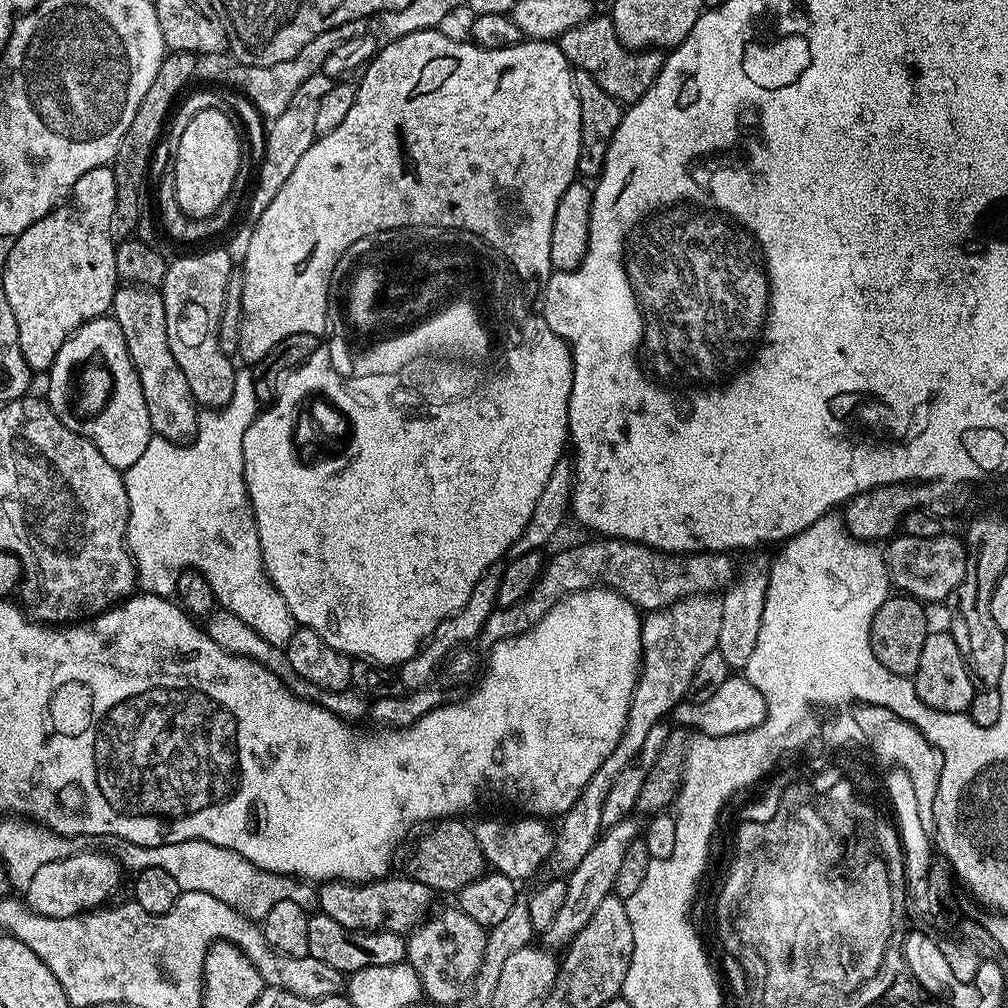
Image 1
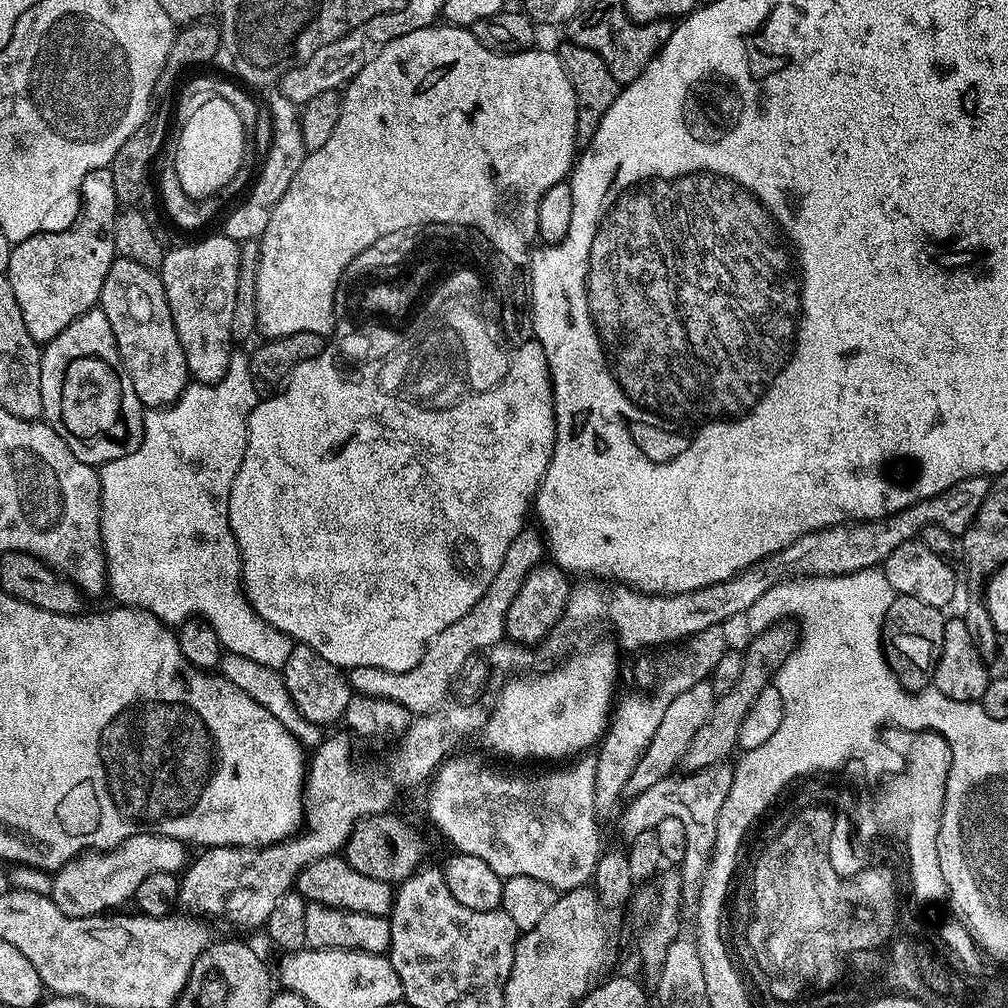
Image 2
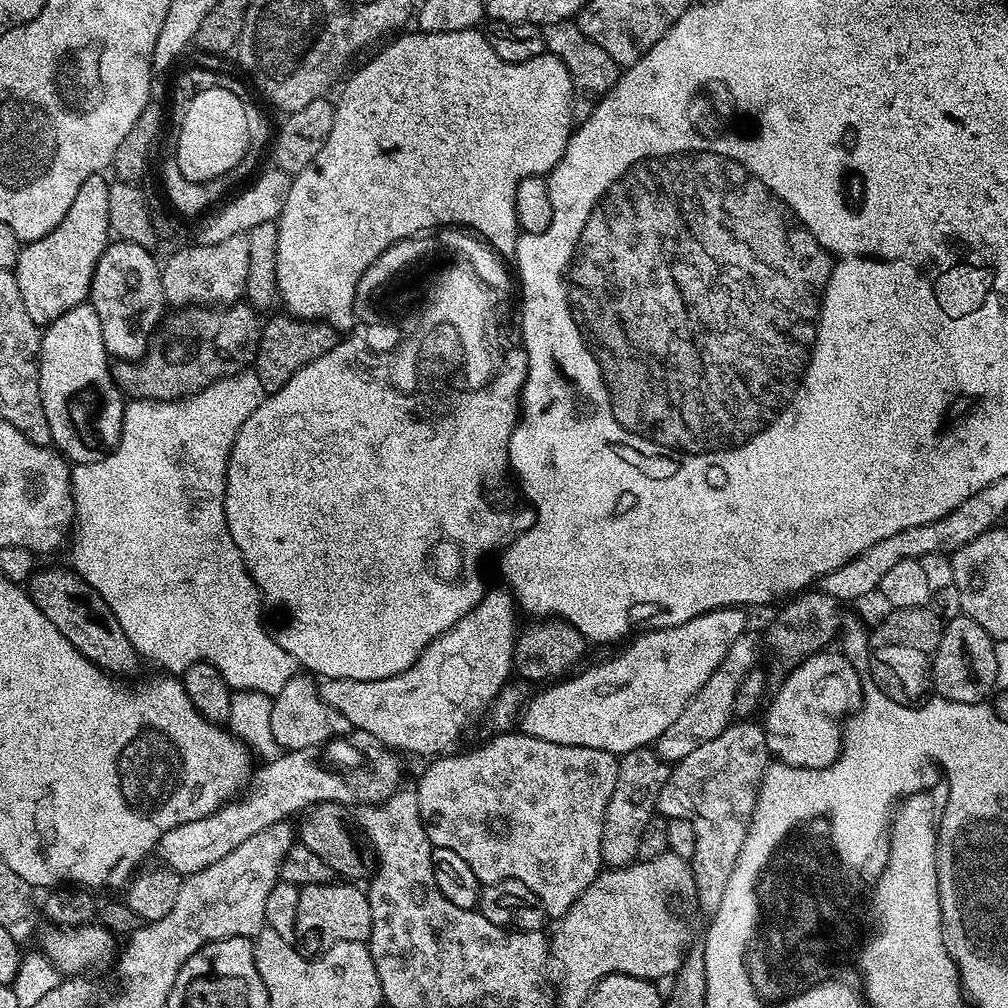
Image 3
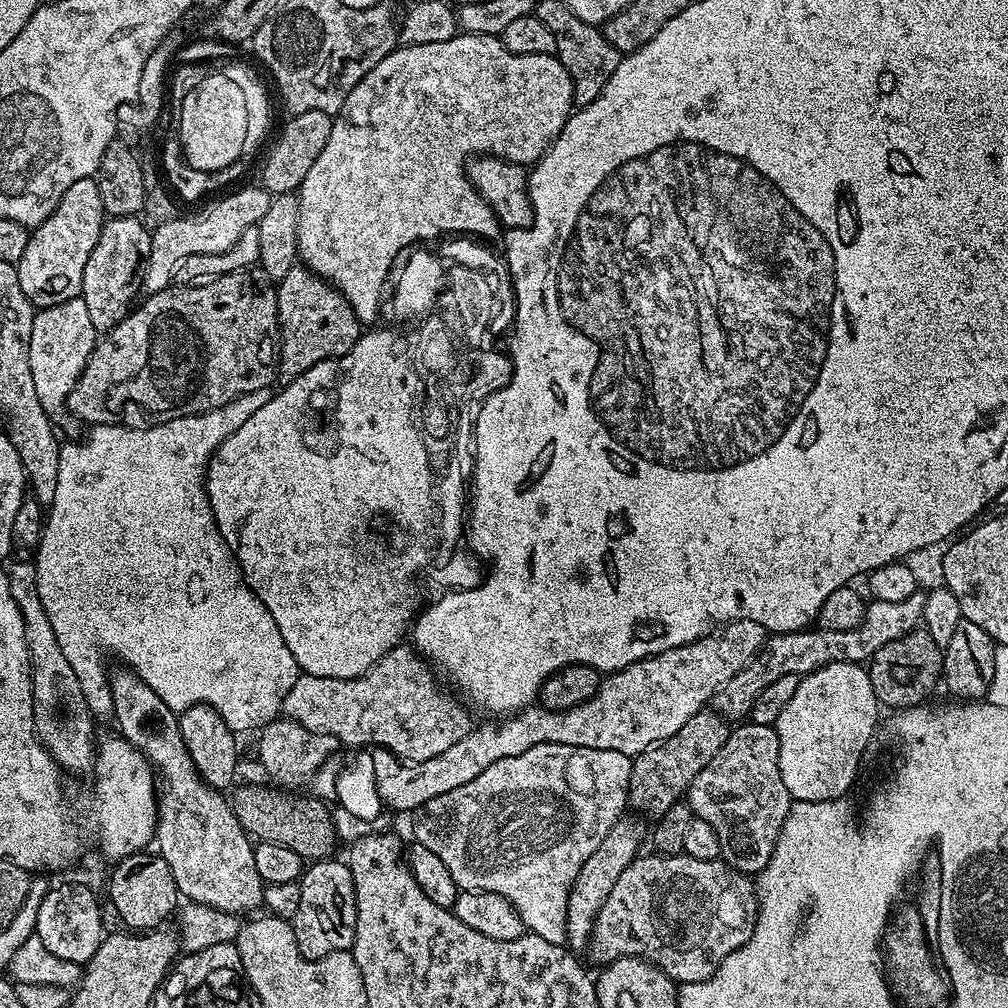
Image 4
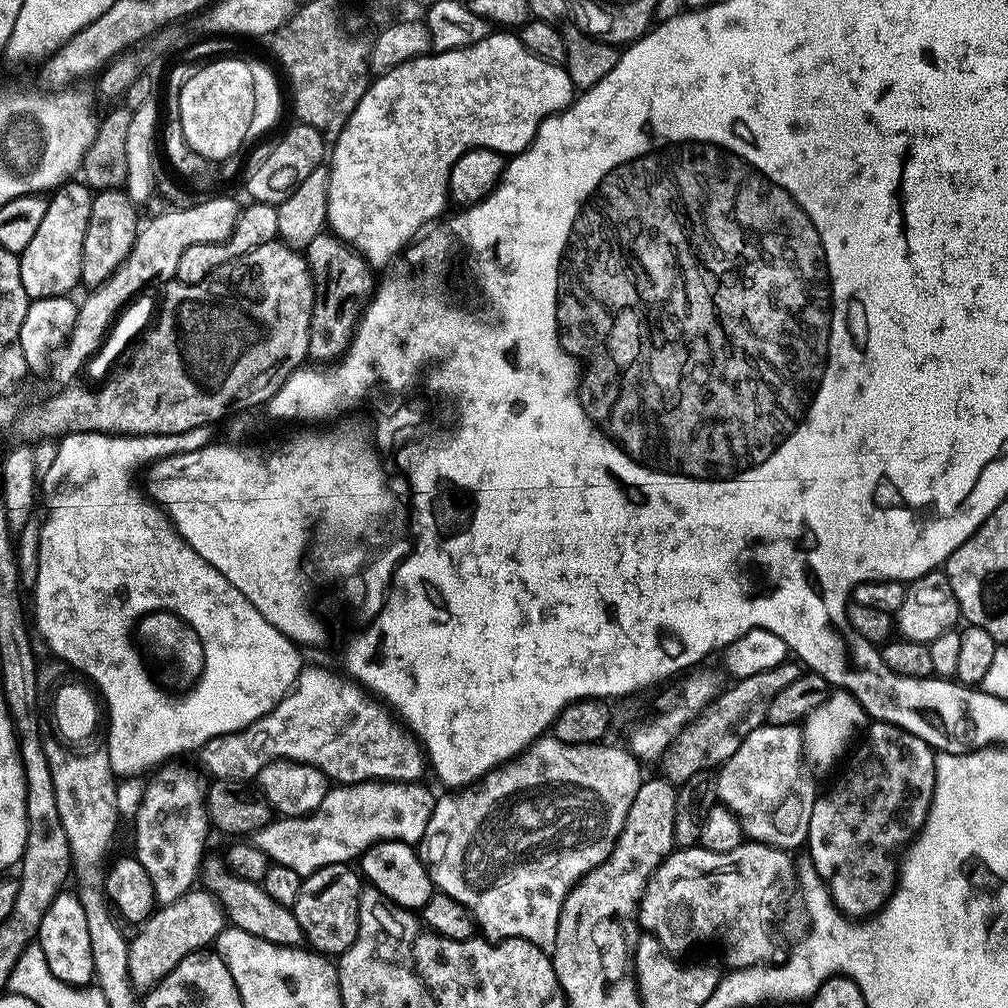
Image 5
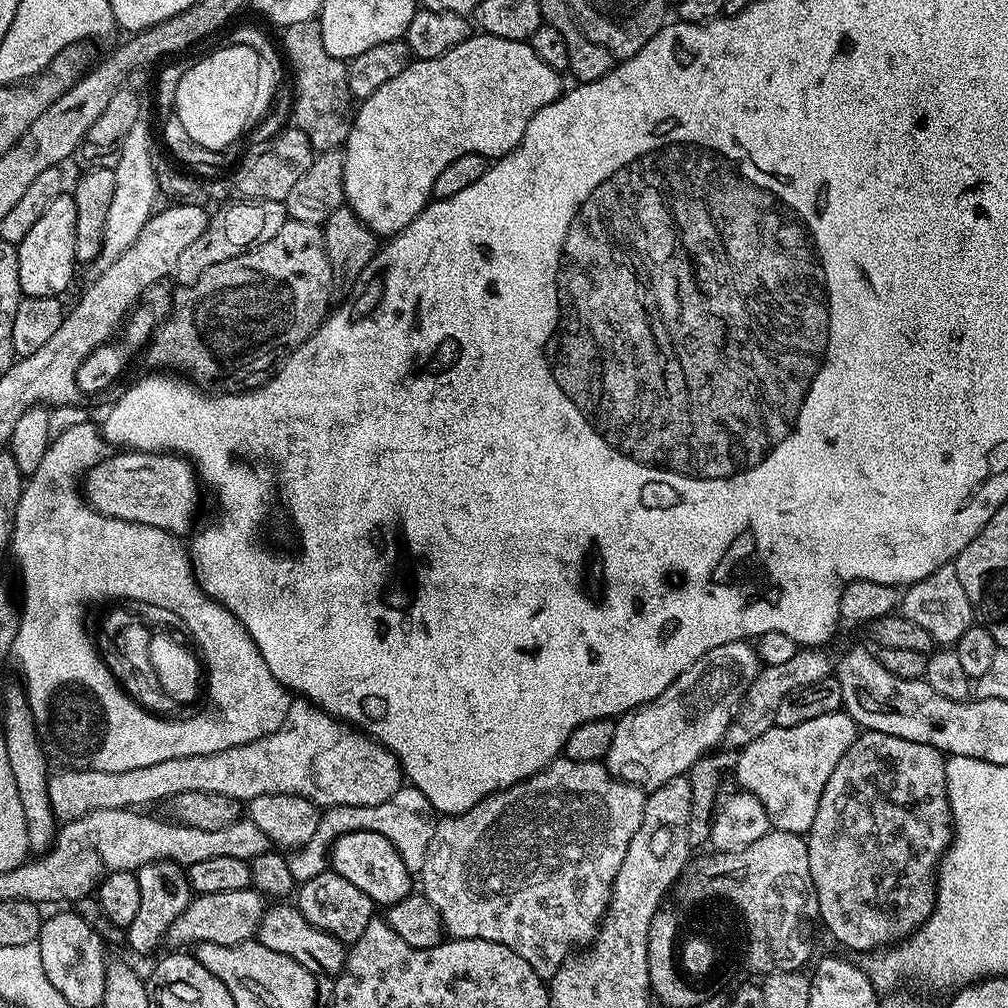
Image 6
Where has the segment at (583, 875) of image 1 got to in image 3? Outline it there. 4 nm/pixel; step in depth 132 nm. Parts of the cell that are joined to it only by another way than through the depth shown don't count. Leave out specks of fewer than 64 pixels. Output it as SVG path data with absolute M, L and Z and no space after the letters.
M732 722L724 728L718 737L704 742L696 750L687 754L669 771L668 780L662 786L662 794L658 794L656 810L659 815L674 820L685 820L694 826L696 849L691 858L692 868L700 868L700 872L720 872L720 888L726 890L726 882L734 870L734 862L738 862L738 854L746 842L748 825L752 823L752 815L756 812L756 798L760 791L760 783L770 763L770 753L766 746L766 734L759 723Z

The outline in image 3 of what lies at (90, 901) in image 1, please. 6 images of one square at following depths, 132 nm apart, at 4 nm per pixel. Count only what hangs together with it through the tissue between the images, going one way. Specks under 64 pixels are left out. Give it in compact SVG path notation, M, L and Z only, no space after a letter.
M303 748L293 752L284 750L261 763L254 774L254 787L247 794L229 801L213 816L179 824L163 832L158 845L158 853L164 859L161 861L183 878L198 870L206 870L206 866L214 866L218 858L226 858L226 854L230 854L234 846L246 842L250 834L258 834L258 830L287 821L292 818L288 816L295 812L303 813L314 804L350 803L352 790L362 790L360 776L345 776L332 768L331 762L323 760L320 754L320 748Z

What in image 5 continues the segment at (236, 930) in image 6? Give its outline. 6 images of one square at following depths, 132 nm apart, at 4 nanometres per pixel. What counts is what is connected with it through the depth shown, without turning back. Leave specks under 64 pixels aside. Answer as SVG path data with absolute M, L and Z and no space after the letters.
M207 890L187 892L182 894L182 898L178 898L178 902L157 907L156 911L139 925L137 932L140 933L131 937L128 946L128 978L133 989L155 988L158 981L166 978L166 974L170 974L170 970L174 970L174 966L182 962L182 958L207 949L224 927L224 910Z

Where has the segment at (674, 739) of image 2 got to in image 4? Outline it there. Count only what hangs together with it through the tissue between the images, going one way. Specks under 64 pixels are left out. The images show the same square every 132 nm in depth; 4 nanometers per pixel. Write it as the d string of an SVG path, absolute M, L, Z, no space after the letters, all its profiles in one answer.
M917 594L906 598L906 602L882 602L872 600L865 607L862 622L854 630L845 632L782 632L769 635L765 639L764 647L756 659L750 661L746 667L730 678L726 686L715 693L712 699L713 709L725 719L745 719L752 710L754 699L775 679L783 674L807 676L814 668L821 668L830 662L851 660L854 664L864 664L871 661L872 656L886 642L894 642L905 636L907 632L915 632L921 627L924 619L924 596Z

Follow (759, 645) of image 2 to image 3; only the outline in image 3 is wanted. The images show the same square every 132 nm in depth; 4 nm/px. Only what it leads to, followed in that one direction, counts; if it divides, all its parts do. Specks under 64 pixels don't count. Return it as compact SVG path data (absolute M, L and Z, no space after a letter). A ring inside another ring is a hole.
M805 590L793 595L783 605L784 609L768 624L768 644L776 655L776 664L783 670L791 670L808 656L827 649L832 639L842 632L840 620L841 601L819 590ZM813 591L813 592L812 592ZM789 603L789 604L788 604ZM788 604L788 605L787 605Z

